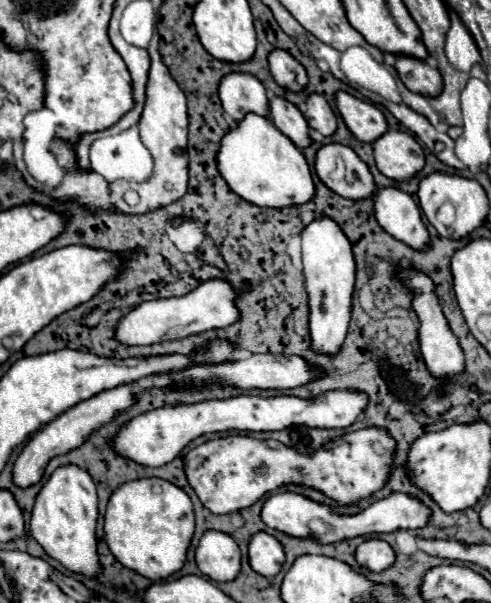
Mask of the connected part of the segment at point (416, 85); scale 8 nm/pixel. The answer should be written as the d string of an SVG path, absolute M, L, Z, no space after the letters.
M396 55L394 69L398 71L400 81L414 93L440 93L440 73L436 67L432 67L432 63L410 55Z

